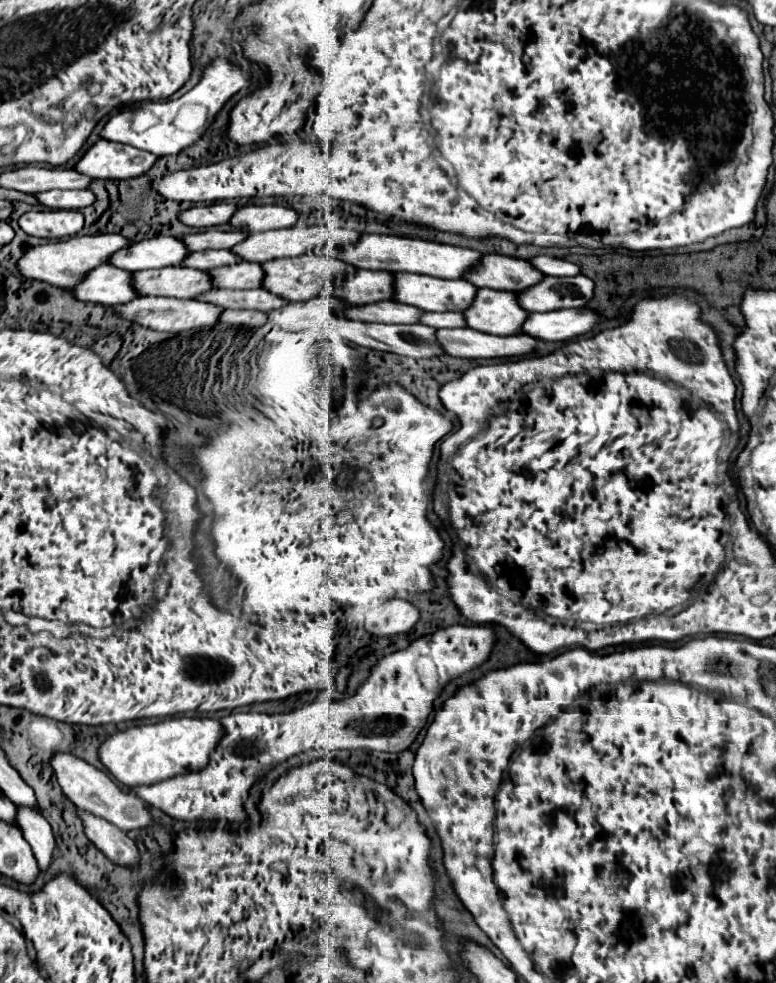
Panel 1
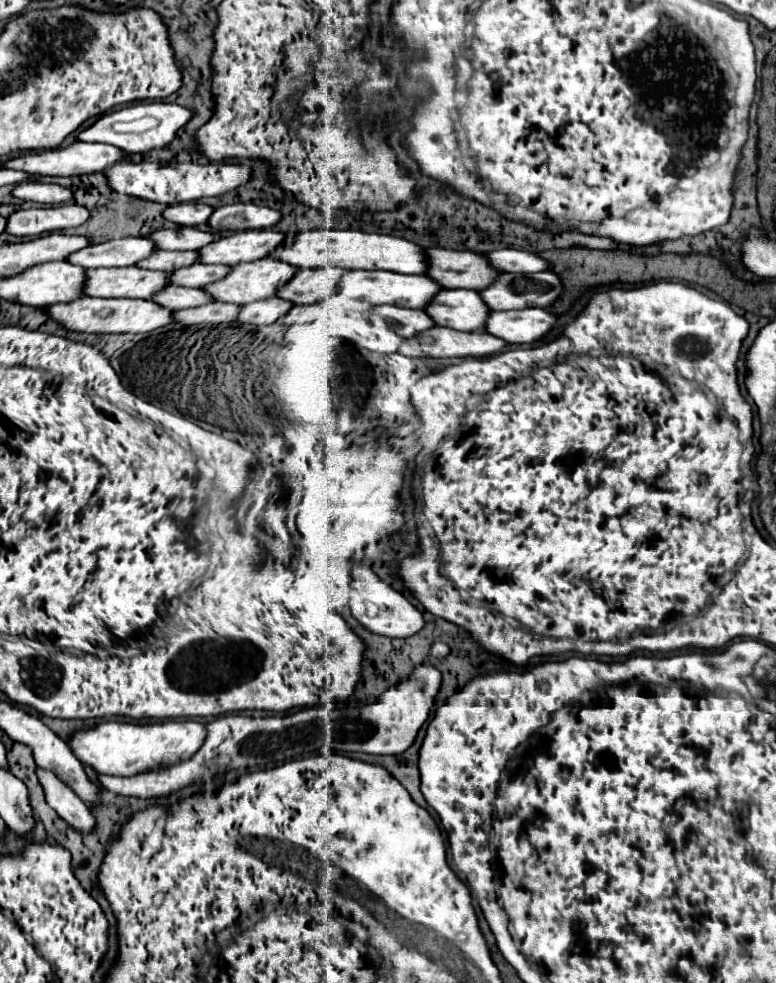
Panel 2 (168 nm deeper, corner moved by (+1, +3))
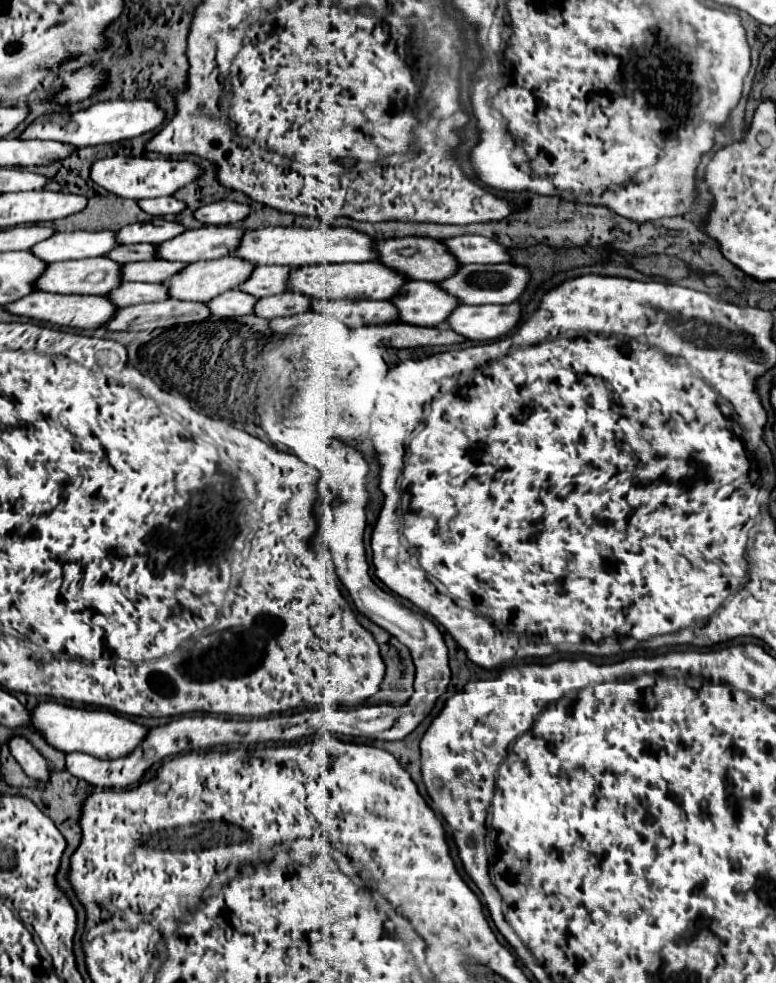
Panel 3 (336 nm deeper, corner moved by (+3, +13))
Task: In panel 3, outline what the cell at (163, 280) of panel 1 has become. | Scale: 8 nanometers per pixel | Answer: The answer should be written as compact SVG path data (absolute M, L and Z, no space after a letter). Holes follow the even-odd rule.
M108 257L50 263L44 269L44 275L36 279L36 291L106 295L122 283L120 267L120 263L114 263Z

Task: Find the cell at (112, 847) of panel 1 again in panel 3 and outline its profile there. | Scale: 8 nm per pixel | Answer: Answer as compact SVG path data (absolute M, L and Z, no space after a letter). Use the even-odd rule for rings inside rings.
M14 735L12 739L8 739L8 751L20 763L20 767L30 779L40 779L40 781L48 779L50 763L24 737Z

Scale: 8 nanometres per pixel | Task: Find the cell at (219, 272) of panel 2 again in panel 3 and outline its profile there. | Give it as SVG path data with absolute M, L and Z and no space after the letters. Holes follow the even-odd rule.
M160 259L126 263L124 265L124 281L144 281L144 283L164 283L168 277L178 273L186 263L168 263Z

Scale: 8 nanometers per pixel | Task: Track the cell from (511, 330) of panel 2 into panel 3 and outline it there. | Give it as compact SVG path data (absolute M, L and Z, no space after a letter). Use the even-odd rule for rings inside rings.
M520 303L508 305L458 305L446 327L458 331L468 341L494 341L506 337L520 319Z

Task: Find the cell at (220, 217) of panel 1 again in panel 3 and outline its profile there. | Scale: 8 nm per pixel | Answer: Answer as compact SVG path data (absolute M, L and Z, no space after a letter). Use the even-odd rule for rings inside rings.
M156 197L156 199L140 199L138 207L148 215L176 215L184 209L184 203L174 197Z

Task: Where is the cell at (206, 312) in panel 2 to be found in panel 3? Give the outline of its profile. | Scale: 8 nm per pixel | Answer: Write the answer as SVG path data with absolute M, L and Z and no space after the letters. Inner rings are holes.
M164 299L156 303L142 303L122 307L108 319L108 331L154 331L172 325L186 325L204 321L210 315L204 303Z

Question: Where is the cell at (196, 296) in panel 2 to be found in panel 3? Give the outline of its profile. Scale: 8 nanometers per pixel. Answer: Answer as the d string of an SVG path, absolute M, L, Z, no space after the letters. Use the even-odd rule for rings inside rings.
M124 283L124 287L116 287L108 301L116 303L116 307L128 307L136 303L150 303L166 299L166 285L164 283Z

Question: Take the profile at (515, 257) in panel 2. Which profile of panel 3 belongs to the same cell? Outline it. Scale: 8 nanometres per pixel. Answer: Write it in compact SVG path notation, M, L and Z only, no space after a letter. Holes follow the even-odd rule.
M458 235L442 239L442 243L458 263L504 263L510 259L502 245L480 235Z

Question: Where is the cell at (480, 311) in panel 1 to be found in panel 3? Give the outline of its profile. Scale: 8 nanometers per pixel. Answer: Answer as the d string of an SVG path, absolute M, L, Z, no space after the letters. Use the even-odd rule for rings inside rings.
M406 281L404 287L390 299L400 311L400 323L438 327L458 307L452 295L446 295L436 283Z

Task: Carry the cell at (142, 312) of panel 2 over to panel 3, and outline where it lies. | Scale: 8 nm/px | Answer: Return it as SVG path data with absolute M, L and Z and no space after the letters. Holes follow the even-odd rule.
M32 291L32 295L26 295L18 301L4 305L4 311L18 315L18 317L48 321L48 323L54 323L60 327L96 329L96 327L104 327L104 323L114 315L116 307L106 297L100 297L100 295L54 295L54 293Z

